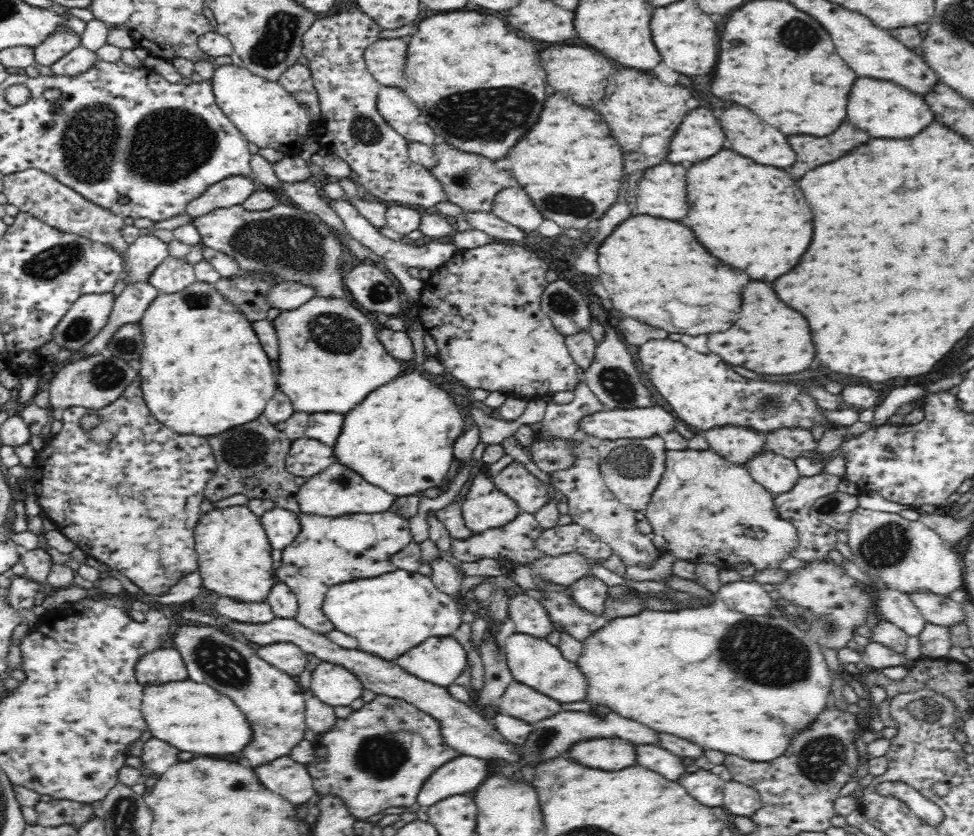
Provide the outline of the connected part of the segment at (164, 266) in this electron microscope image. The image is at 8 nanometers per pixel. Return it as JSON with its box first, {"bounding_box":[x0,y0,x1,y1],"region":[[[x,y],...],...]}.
{"bounding_box":[149,256,199,294],"region":[[[168,256],[153,270],[149,282],[160,293],[176,294],[199,280],[190,262],[183,258]]]}

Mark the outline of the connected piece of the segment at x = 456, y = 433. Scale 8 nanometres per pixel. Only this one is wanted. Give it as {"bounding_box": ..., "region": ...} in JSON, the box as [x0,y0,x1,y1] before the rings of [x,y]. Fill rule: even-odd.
{"bounding_box":[336,374,466,497],"region":[[[406,374],[394,378],[392,382],[374,390],[354,414],[344,416],[344,430],[338,440],[336,459],[342,458],[354,470],[358,470],[368,482],[382,486],[386,492],[399,497],[402,495],[418,496],[441,485],[442,480],[450,474],[454,462],[454,446],[466,432],[464,408],[454,400],[454,396],[432,380],[422,378],[420,374]]]}

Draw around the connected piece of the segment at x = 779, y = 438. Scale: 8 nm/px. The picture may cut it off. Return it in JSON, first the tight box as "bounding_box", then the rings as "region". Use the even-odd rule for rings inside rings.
{"bounding_box":[765,429,816,462],"region":[[[783,429],[766,437],[765,452],[794,462],[816,447],[812,434],[798,429]]]}

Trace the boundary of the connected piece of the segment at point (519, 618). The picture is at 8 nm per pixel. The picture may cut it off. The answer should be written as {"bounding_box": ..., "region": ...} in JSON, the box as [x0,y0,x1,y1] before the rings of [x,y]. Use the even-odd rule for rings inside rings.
{"bounding_box":[508,593,558,640],"region":[[[516,593],[510,600],[508,614],[518,633],[544,640],[558,629],[544,603],[526,594]]]}

